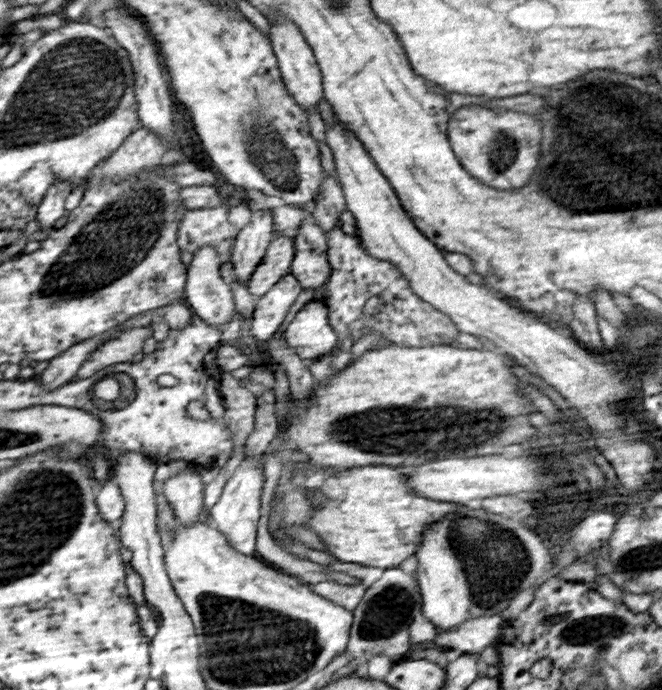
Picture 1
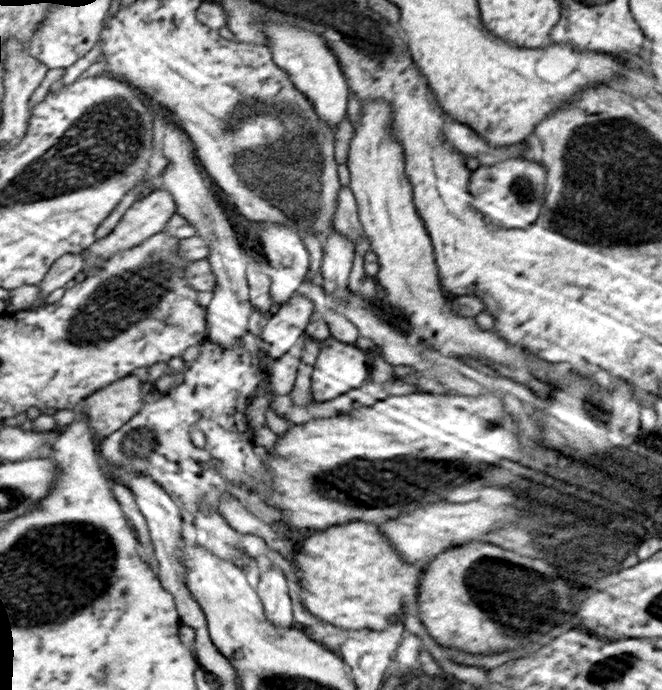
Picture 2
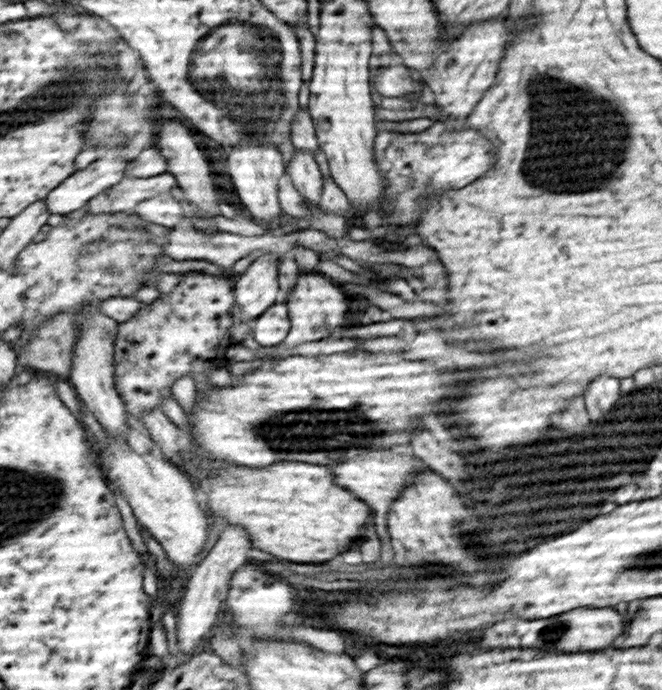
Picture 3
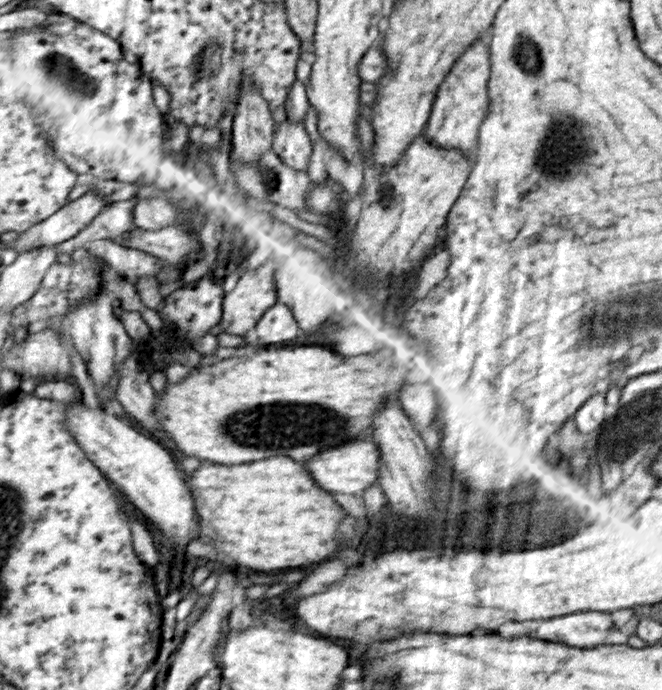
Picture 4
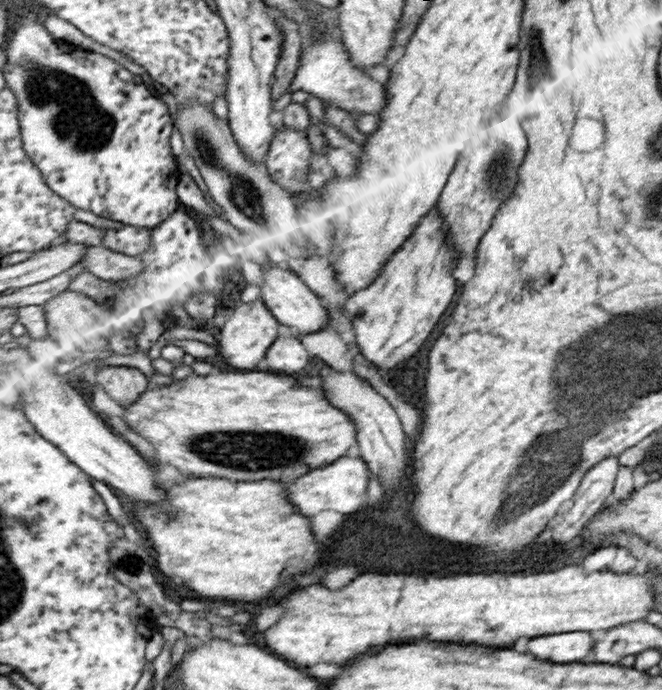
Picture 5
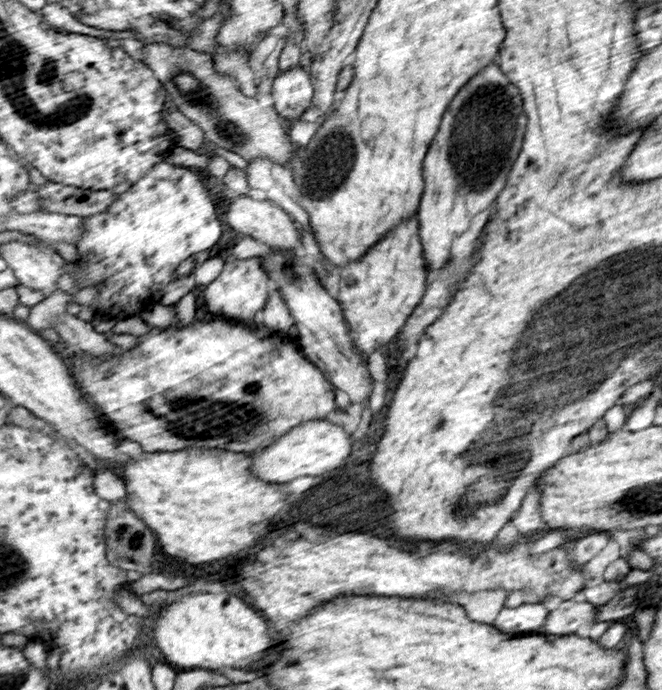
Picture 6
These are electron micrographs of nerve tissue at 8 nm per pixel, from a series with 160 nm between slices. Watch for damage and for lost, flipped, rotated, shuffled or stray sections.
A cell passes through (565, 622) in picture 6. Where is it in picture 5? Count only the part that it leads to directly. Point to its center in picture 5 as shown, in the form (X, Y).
(635, 637)

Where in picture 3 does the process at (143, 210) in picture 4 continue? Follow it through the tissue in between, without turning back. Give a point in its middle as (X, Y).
(165, 210)

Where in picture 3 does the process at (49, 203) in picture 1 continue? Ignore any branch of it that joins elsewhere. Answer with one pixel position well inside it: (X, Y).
(18, 236)

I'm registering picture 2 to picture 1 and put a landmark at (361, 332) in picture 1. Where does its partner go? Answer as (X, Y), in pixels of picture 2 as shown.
(383, 383)

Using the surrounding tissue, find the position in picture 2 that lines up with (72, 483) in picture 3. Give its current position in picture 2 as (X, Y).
(109, 543)

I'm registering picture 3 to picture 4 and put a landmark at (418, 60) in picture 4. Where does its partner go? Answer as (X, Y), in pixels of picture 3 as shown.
(419, 69)

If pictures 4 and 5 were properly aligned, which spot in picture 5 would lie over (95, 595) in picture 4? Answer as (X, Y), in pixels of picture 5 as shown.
(99, 607)

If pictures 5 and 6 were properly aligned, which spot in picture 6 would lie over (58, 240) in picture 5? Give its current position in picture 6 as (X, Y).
(34, 214)

